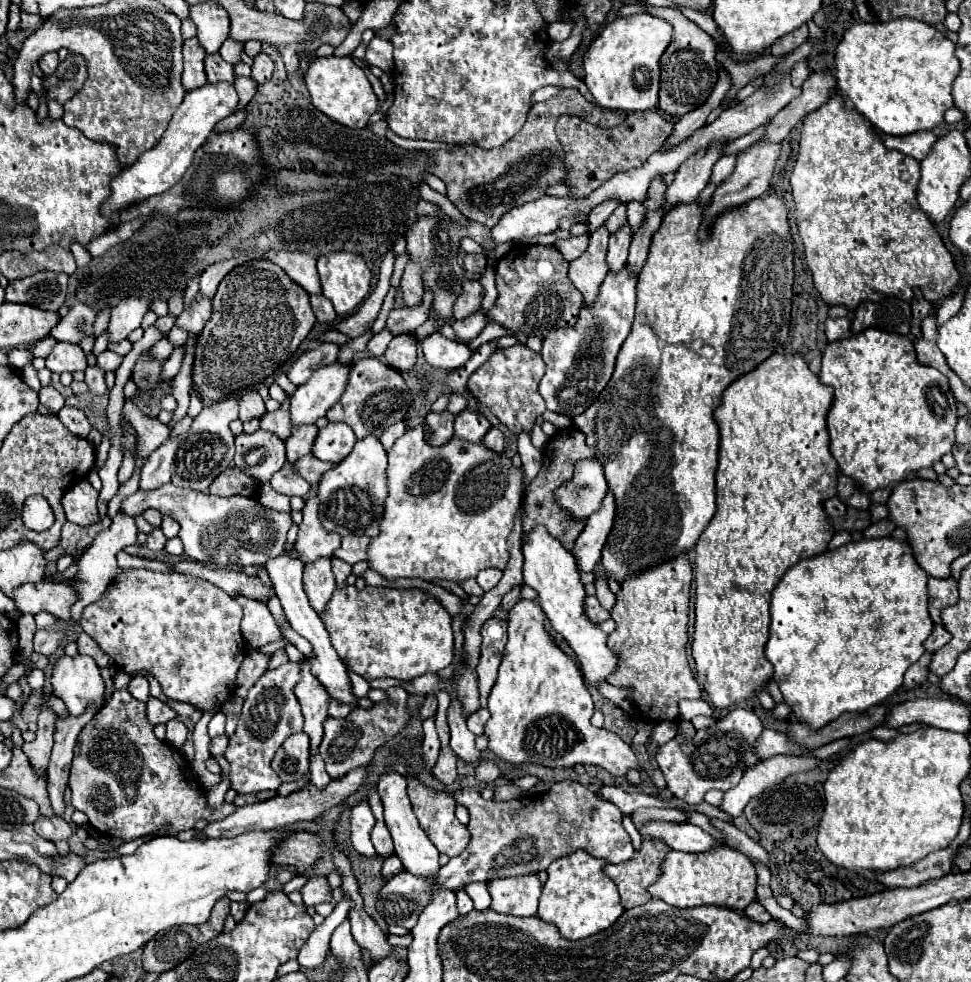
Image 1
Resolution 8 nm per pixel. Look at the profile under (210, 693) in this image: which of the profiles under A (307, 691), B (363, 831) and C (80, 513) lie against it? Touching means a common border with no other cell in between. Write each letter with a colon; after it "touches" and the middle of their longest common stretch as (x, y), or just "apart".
A: apart
B: apart
C: apart

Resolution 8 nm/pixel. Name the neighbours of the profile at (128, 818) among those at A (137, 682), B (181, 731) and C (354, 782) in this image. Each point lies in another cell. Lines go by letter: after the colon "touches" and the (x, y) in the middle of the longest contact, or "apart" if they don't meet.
A: touches (135, 697)
B: touches (172, 746)
C: touches (224, 817)

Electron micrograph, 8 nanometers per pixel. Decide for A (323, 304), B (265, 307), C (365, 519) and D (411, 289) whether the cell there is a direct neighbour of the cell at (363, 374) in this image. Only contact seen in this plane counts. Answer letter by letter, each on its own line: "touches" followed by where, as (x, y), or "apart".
A: apart
B: apart
C: touches (368, 435)
D: apart

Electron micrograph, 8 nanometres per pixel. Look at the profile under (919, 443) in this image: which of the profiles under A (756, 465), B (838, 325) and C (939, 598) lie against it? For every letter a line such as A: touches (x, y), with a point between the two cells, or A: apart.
A: touches (826, 421)
B: touches (839, 339)
C: apart

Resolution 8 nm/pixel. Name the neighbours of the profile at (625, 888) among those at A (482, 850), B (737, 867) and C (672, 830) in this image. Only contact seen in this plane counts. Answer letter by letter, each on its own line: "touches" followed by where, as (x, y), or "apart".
A: touches (621, 861)
B: touches (658, 875)
C: touches (658, 840)

